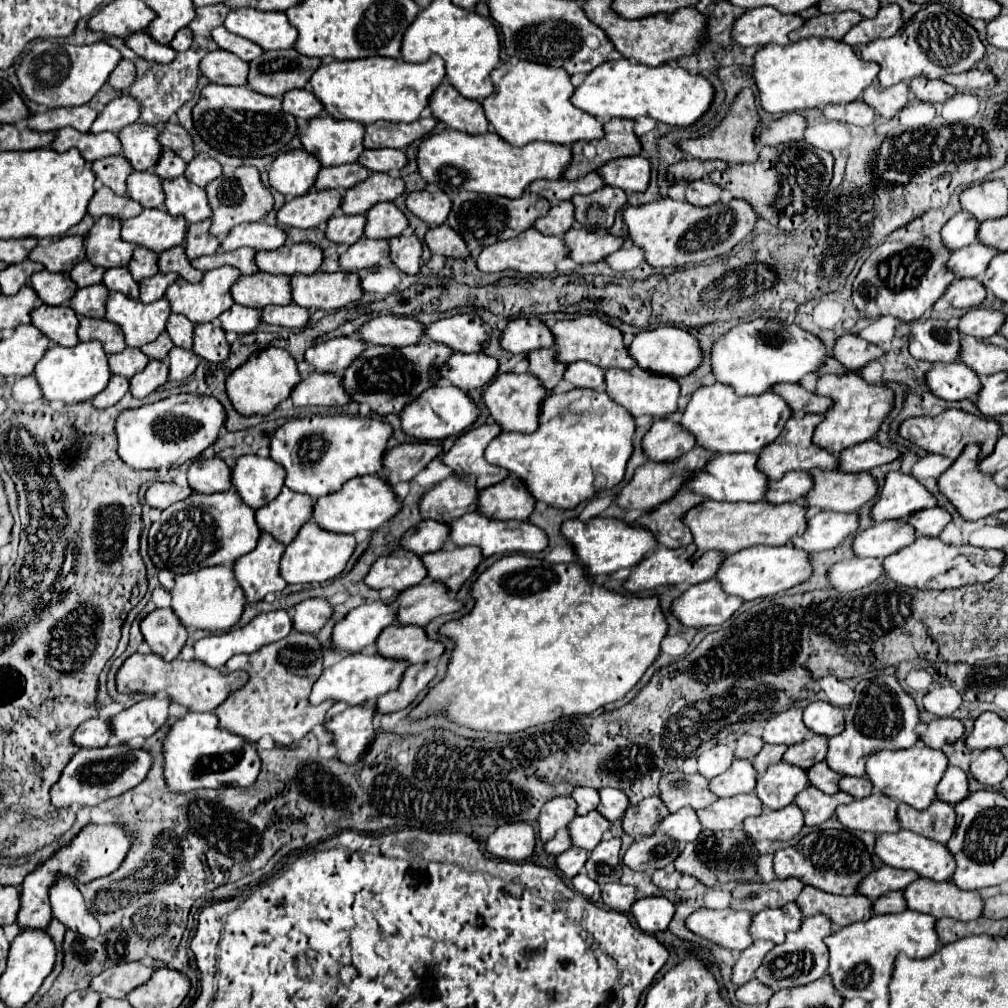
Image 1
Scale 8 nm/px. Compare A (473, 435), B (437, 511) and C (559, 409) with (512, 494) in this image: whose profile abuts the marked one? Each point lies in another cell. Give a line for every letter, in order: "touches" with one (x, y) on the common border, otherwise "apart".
A: touches (494, 483)
B: touches (476, 500)
C: touches (525, 485)

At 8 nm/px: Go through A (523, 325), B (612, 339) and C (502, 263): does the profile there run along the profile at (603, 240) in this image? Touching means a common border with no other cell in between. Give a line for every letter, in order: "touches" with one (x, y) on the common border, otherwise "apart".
A: apart
B: apart
C: touches (564, 247)

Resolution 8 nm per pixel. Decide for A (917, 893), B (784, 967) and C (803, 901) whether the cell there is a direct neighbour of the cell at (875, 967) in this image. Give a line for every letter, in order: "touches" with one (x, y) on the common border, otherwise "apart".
A: touches (922, 913)
B: touches (827, 949)
C: touches (853, 923)

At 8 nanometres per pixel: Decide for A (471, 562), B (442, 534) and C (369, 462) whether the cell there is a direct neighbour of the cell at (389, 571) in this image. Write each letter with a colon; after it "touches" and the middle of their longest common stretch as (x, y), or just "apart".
A: touches (425, 566)
B: touches (411, 551)
C: apart

